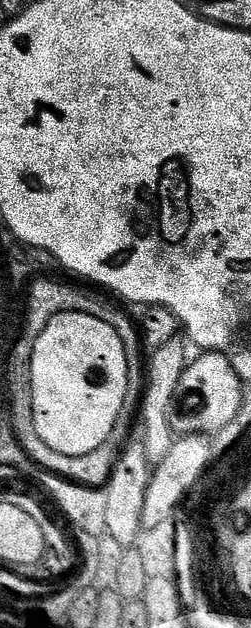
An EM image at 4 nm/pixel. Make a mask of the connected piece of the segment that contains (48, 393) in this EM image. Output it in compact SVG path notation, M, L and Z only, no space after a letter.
M61 311L40 333L32 349L30 396L36 433L48 449L68 457L92 453L104 441L124 409L128 357L116 329L88 313Z

